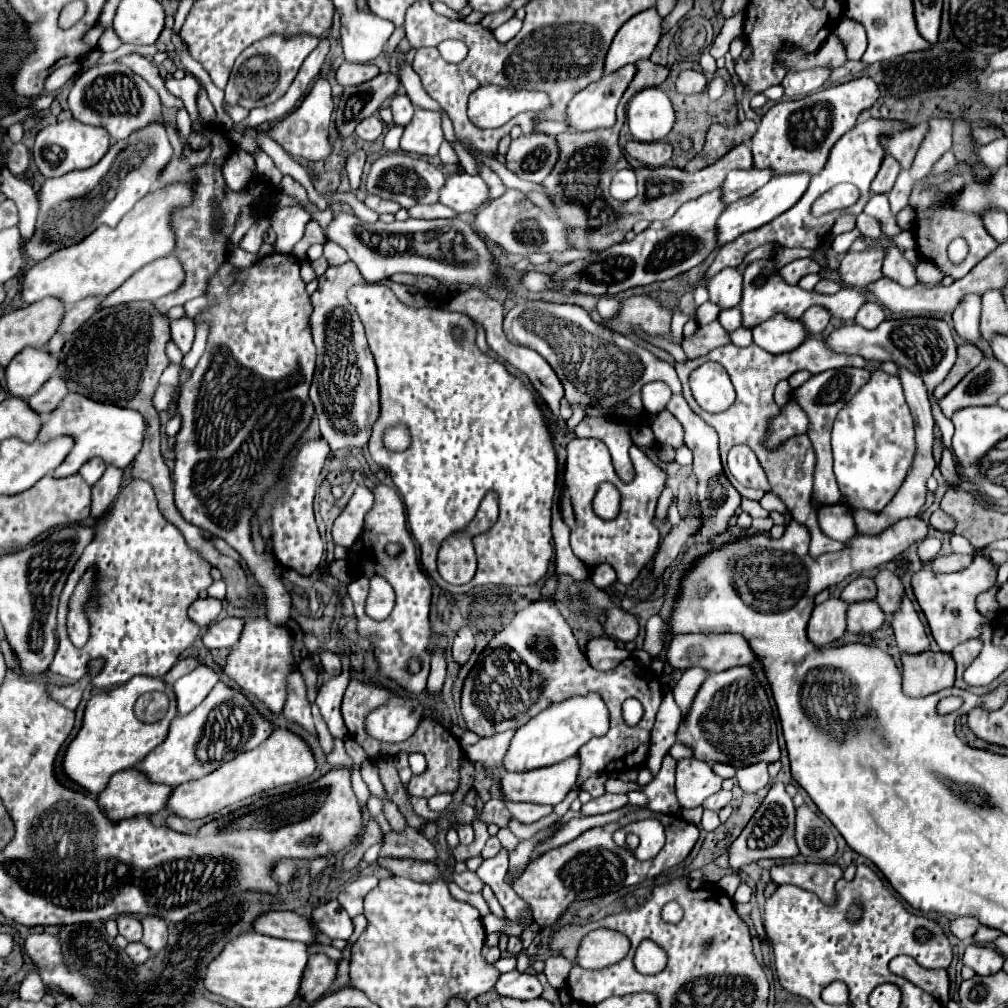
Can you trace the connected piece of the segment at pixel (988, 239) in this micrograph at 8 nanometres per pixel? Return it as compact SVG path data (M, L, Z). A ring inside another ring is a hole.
M946 152L932 166L930 174L926 174L922 180L918 180L912 186L912 194L908 198L908 204L914 208L916 218L918 218L918 224L914 224L914 232L918 230L916 242L918 242L918 254L920 254L920 258L922 260L932 260L940 268L942 274L952 276L952 278L962 278L964 274L968 274L984 256L988 256L998 246L998 242L986 232L980 216L976 216L976 214L964 214L962 210L956 210L956 202L952 202L952 198L956 198L956 194L960 194L960 190L964 190L964 186L966 186L966 180L964 180L964 176L960 176L956 172L956 158L954 158L954 154ZM940 174L950 174L950 178L946 182L942 182L942 184L926 188L926 180L934 178L934 176L940 176ZM956 236L966 238L966 242L970 246L968 258L962 264L958 264L958 266L952 264L946 258L946 248L948 248L950 240L954 240Z

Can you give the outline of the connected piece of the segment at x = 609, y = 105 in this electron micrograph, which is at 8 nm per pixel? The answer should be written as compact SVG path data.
M628 64L578 92L568 104L570 130L586 132L612 126L616 122L616 106L634 76L636 66Z

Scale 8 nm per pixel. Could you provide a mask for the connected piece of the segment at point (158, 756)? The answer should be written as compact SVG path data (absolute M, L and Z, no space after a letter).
M218 682L218 684L212 688L212 692L210 692L188 716L180 716L180 714L178 714L178 716L172 720L168 738L166 738L156 750L152 750L152 752L144 758L144 762L138 764L138 770L142 770L144 774L148 774L148 778L150 778L152 782L164 782L164 784L170 784L170 786L180 786L182 782L202 778L202 776L210 774L212 770L216 770L216 766L220 766L222 762L206 762L206 764L202 764L202 762L198 760L198 756L196 756L196 748L198 748L198 742L200 742L200 738L202 738L202 734L204 734L204 726L206 726L208 714L210 714L212 710L216 710L222 702L232 702L234 706L242 708L244 714L246 714L246 722L248 722L248 726L252 728L252 736L250 736L244 744L240 744L240 748L228 750L228 752L224 754L224 760L222 760L222 762L228 762L228 760L232 760L236 754L260 746L260 744L272 734L274 724L268 722L268 720L252 706L252 702L250 702L240 690L234 690L234 688L230 688L228 684Z

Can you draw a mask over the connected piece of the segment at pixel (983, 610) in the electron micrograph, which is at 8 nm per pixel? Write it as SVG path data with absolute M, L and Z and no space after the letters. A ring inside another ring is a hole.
M998 584L986 592L982 592L978 598L976 598L976 608L980 614L996 614L1000 612L1000 604L996 602L996 590L998 590Z

